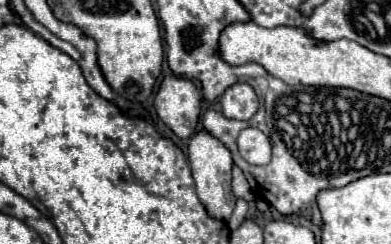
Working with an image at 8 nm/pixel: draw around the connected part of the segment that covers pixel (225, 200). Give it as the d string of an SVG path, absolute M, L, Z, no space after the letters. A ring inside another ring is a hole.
M203 130L197 132L189 142L189 160L191 160L193 180L197 184L197 196L203 202L207 214L211 218L227 222L235 208L235 194L231 192L231 166L233 166L231 152L217 138L211 138L211 134Z

